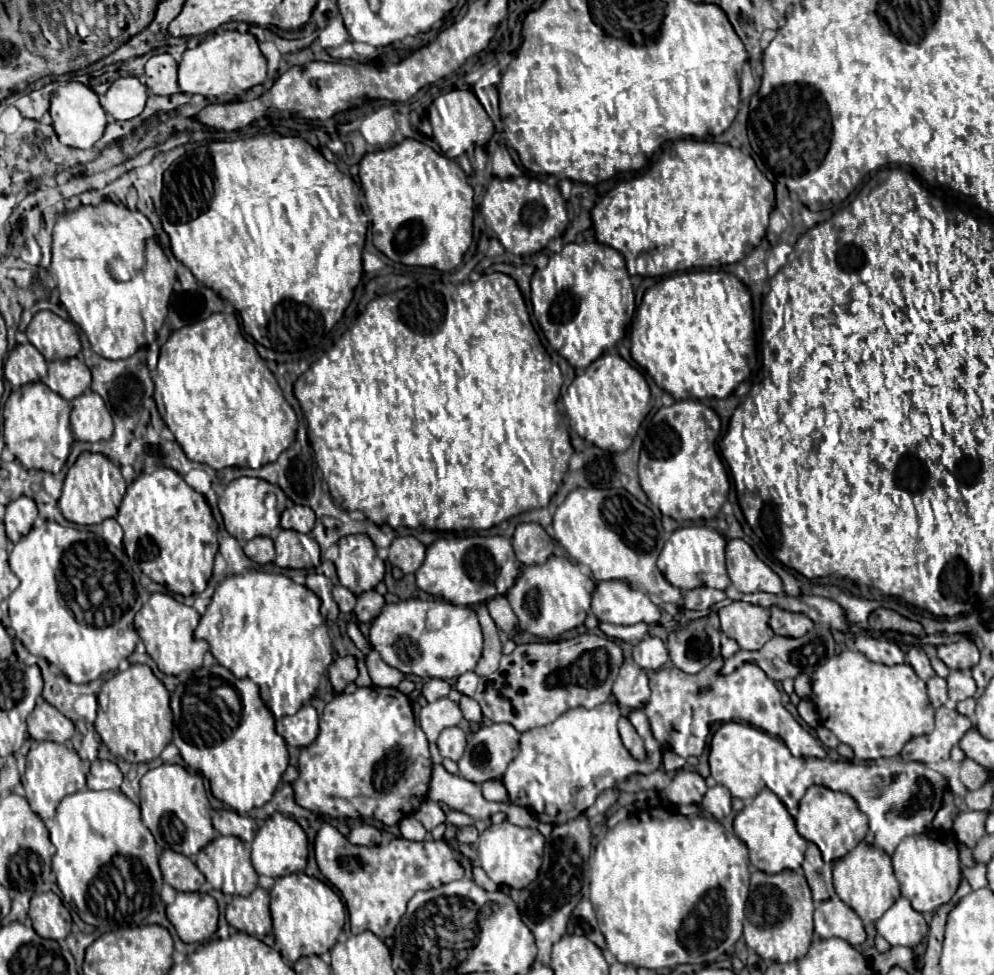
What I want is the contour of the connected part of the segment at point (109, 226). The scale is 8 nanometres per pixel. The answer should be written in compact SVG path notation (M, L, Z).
M111 200L99 206L81 206L61 214L53 228L53 262L59 300L71 320L87 334L91 348L109 360L125 360L139 348L156 339L157 330L167 318L167 306L175 284L175 272L157 244L156 233L148 218L138 210L127 210Z

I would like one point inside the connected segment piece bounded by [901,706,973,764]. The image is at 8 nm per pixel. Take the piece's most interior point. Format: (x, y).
(950, 726)

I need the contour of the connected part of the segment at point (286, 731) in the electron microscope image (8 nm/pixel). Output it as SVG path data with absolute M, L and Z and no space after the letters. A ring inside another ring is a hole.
M305 704L297 714L276 720L276 732L289 746L309 746L319 732L317 710L311 704Z

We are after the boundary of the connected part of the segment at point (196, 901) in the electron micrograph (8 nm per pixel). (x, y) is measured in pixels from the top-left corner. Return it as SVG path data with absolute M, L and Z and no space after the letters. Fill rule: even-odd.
M177 892L173 904L167 906L167 918L175 926L183 942L203 942L217 930L217 902L213 896L203 892Z

